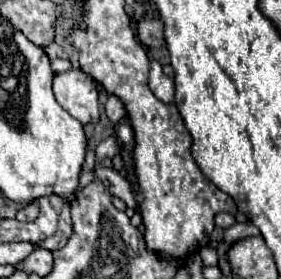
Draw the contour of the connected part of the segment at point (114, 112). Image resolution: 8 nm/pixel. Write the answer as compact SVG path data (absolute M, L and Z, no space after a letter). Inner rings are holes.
M109 96L107 104L105 104L105 112L107 112L107 118L113 124L117 124L123 118L123 102L117 96Z

